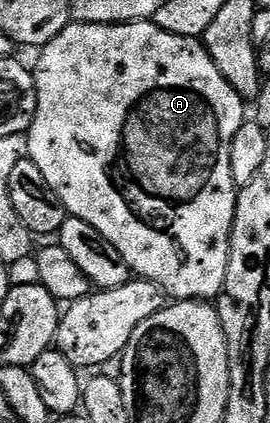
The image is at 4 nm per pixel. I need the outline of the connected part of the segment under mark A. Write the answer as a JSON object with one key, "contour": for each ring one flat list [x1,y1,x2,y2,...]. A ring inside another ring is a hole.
{"contour":[[152,20,139,22,115,22,113,24,91,24,90,22,70,21,45,46,40,47,37,66,32,67,33,79,37,85,37,111,35,120,28,132,29,153,27,157,43,172,43,180,59,196,65,206,66,215,87,220,103,240,119,248,119,256,127,260,130,271,136,277,154,282,164,290,170,299,183,302,213,300,225,287,227,264,229,263,229,237,233,231,233,217,237,207,239,187,231,176,231,140,235,132,247,120,246,103,227,84,225,77,215,68,211,56,205,50,204,41,187,36,171,36,163,32]]}

